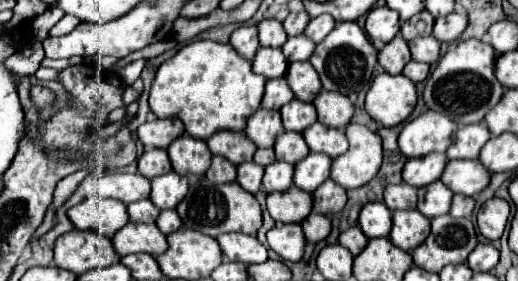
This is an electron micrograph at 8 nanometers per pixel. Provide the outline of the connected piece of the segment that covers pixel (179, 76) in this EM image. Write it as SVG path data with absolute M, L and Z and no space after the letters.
M194 41L164 61L150 89L150 109L156 117L182 119L186 133L208 139L216 131L244 131L248 117L260 107L266 79L252 71L252 63L236 53L230 43Z

